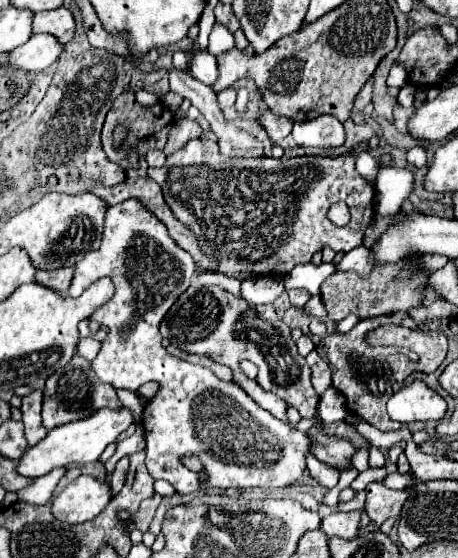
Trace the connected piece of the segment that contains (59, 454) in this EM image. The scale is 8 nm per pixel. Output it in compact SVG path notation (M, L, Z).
M100 409L94 415L80 419L80 421L72 421L66 425L60 425L52 431L48 431L48 435L36 445L36 447L28 447L24 451L24 455L20 457L16 471L22 477L28 479L36 479L42 477L46 473L50 473L56 467L66 467L66 465L86 465L96 461L102 451L116 441L116 437L128 427L132 425L132 413L130 409L122 409L122 411L112 411L112 409Z

